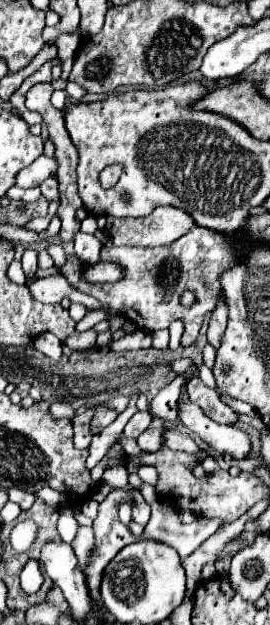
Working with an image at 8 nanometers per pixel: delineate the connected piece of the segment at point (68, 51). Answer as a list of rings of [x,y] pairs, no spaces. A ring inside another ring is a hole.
[[[73,33],[73,35],[61,35],[55,43],[57,43],[57,49],[59,49],[59,57],[63,59],[63,75],[61,79],[67,79],[69,73],[71,73],[71,67],[73,67],[73,57],[75,57],[75,51],[79,47],[79,41],[81,41],[81,35],[79,33]]]

